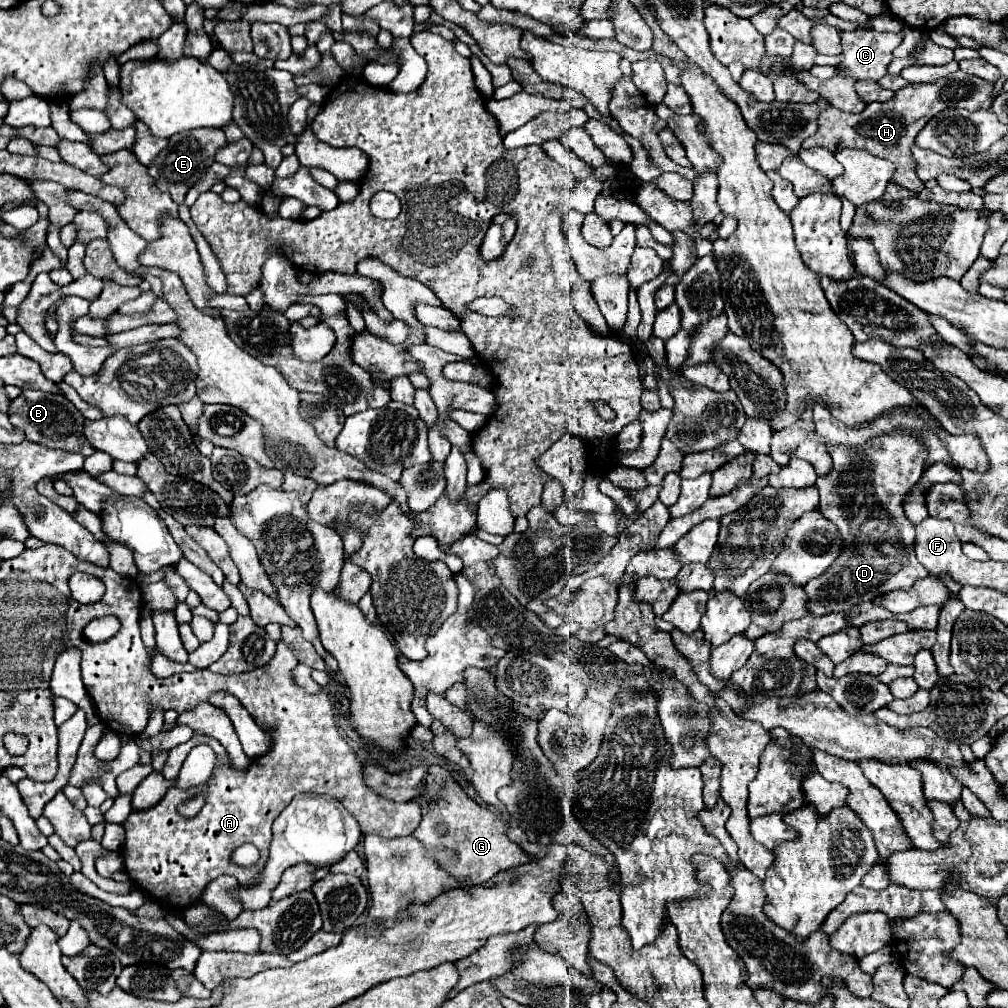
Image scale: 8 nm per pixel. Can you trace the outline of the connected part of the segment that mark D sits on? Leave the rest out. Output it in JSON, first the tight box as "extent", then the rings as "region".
{"extent":[804,429,928,615],"region":[[[894,429],[892,433],[862,443],[862,447],[830,447],[830,443],[826,441],[824,445],[828,455],[832,457],[832,469],[826,475],[820,475],[816,481],[816,487],[820,491],[818,509],[840,529],[844,549],[826,573],[804,585],[806,593],[810,595],[808,611],[812,615],[846,611],[852,605],[872,601],[888,591],[910,591],[916,581],[928,577],[928,571],[922,567],[922,563],[918,563],[914,553],[914,525],[906,519],[902,509],[906,493],[914,487],[914,483],[924,471],[924,463],[928,459],[928,445],[922,439],[914,437],[910,429]]]}

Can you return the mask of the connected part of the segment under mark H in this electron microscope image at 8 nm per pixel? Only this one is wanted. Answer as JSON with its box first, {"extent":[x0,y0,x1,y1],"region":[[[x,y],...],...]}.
{"extent":[802,71,996,191],"region":[[[956,71],[938,83],[924,83],[924,85],[906,85],[904,89],[896,91],[894,99],[888,103],[872,105],[872,111],[862,111],[858,115],[848,115],[838,109],[820,111],[818,117],[818,133],[812,135],[802,143],[802,149],[816,149],[822,147],[830,153],[838,153],[842,149],[858,149],[870,151],[870,155],[878,155],[882,159],[890,159],[896,165],[892,181],[910,191],[922,191],[924,183],[918,179],[914,161],[910,155],[910,143],[920,133],[920,129],[928,123],[930,117],[940,113],[948,107],[964,107],[968,111],[990,109],[996,99],[996,91],[992,83],[986,83],[980,77],[968,75],[964,71]]]}

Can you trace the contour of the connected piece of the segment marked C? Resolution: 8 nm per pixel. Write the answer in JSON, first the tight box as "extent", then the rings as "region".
{"extent":[836,29,902,81],"region":[[[856,29],[842,33],[842,63],[836,75],[878,81],[886,75],[892,51],[902,43],[900,33]]]}

